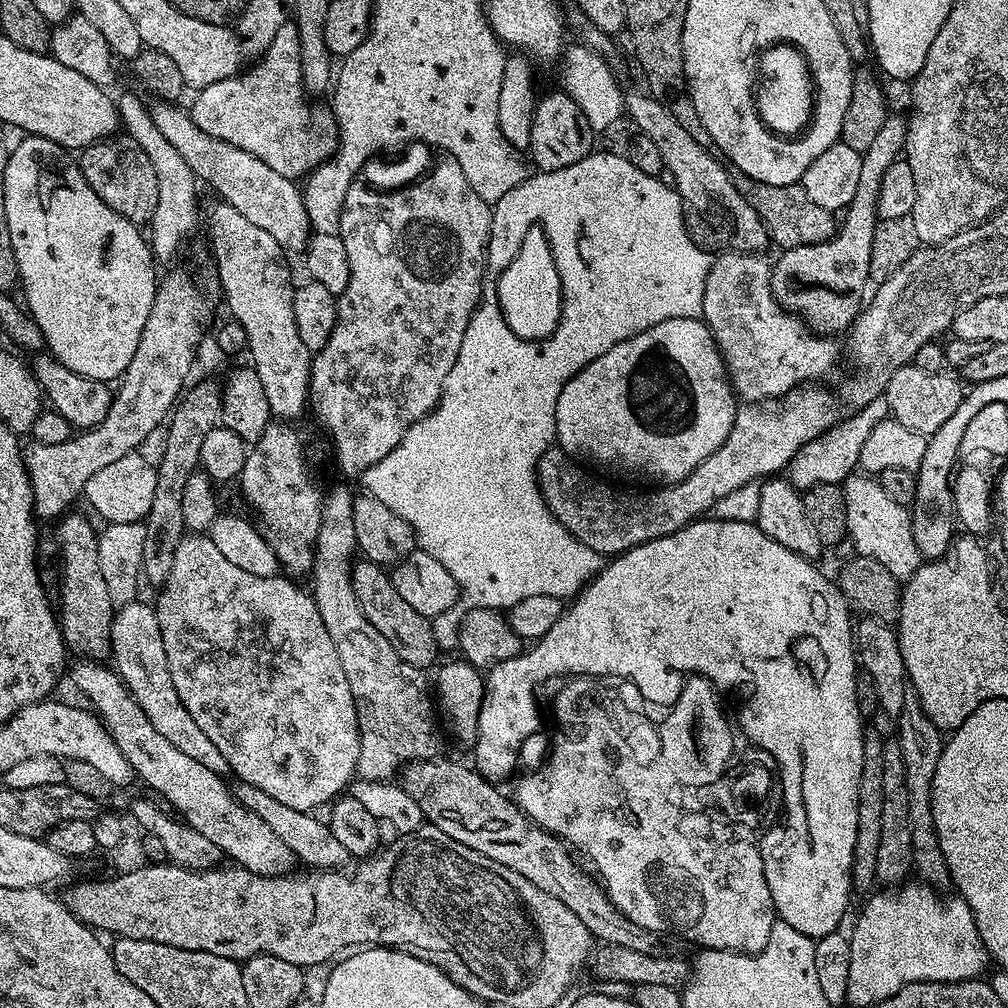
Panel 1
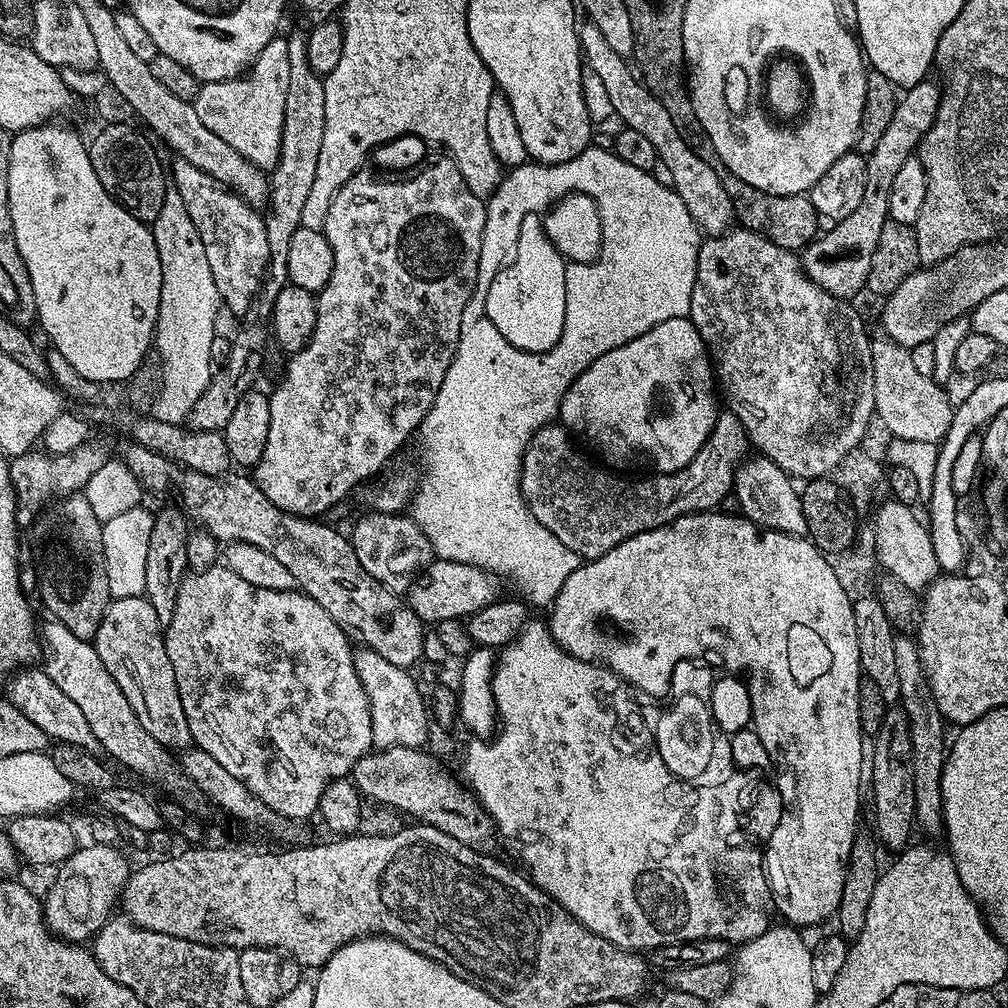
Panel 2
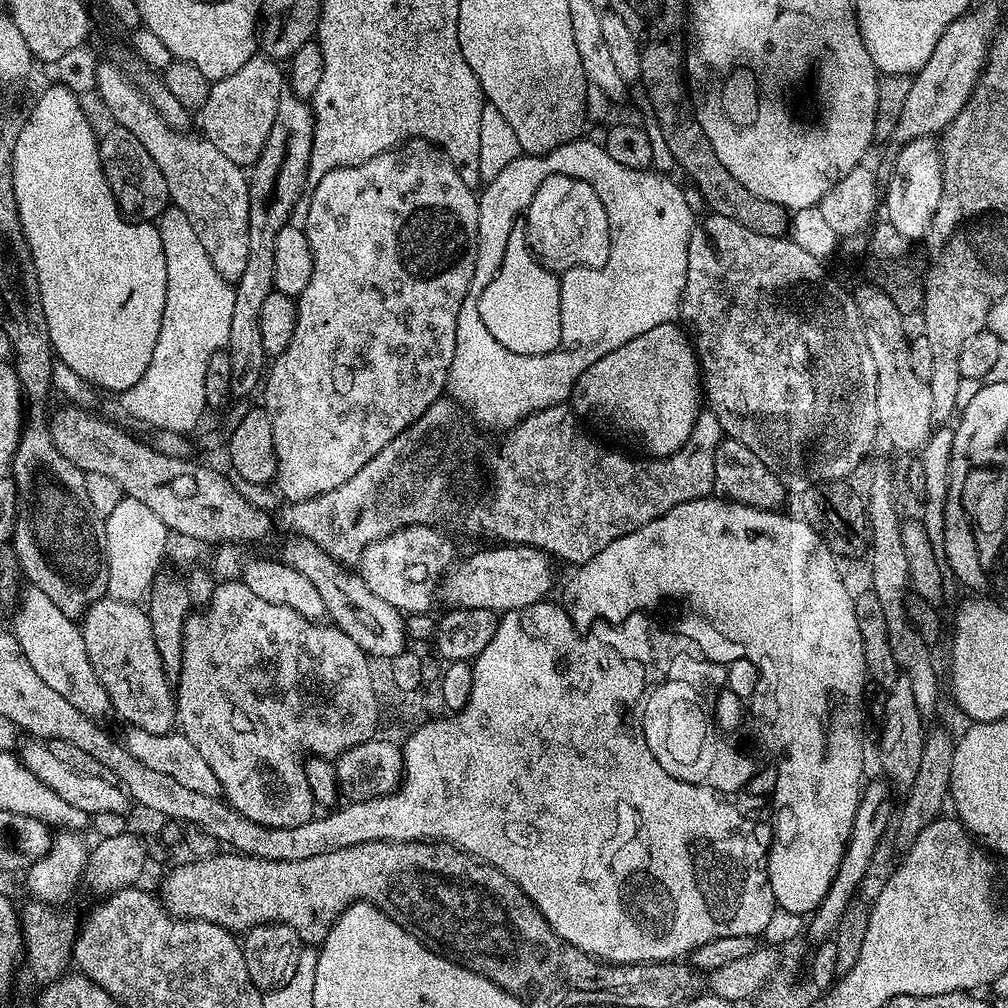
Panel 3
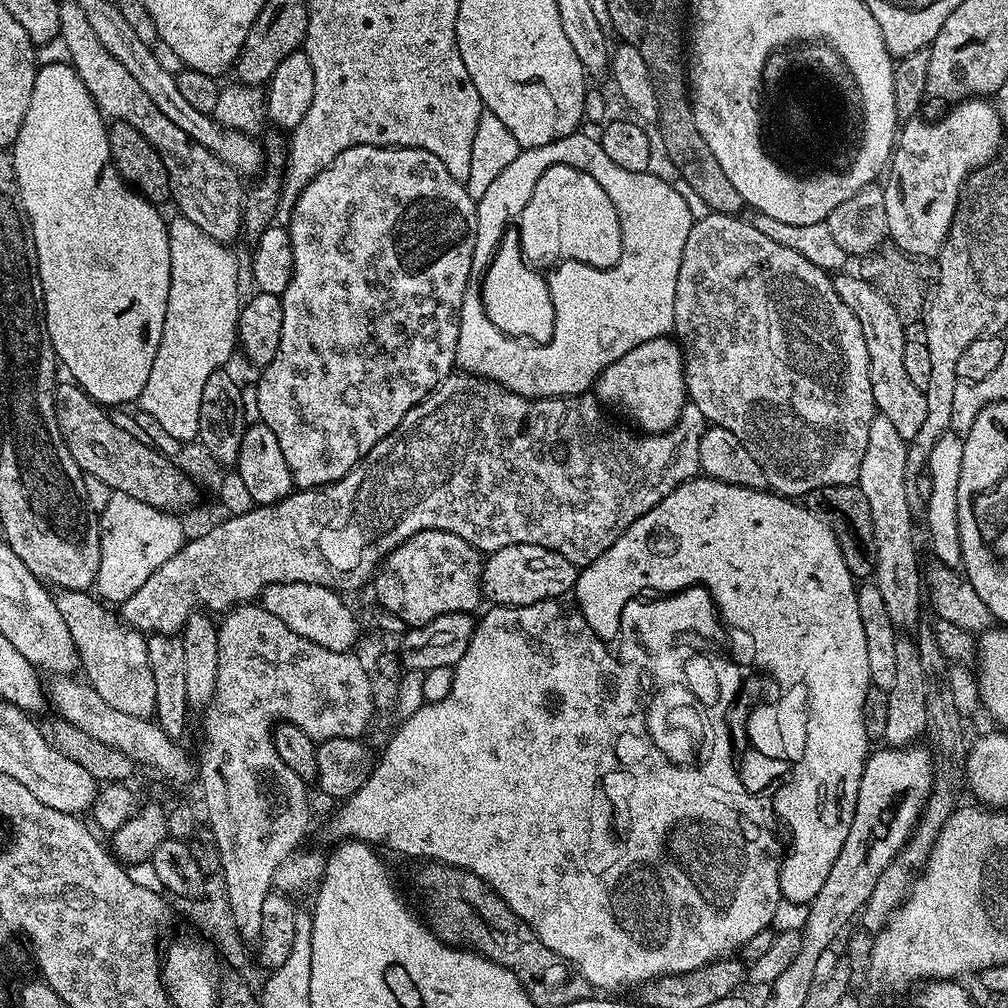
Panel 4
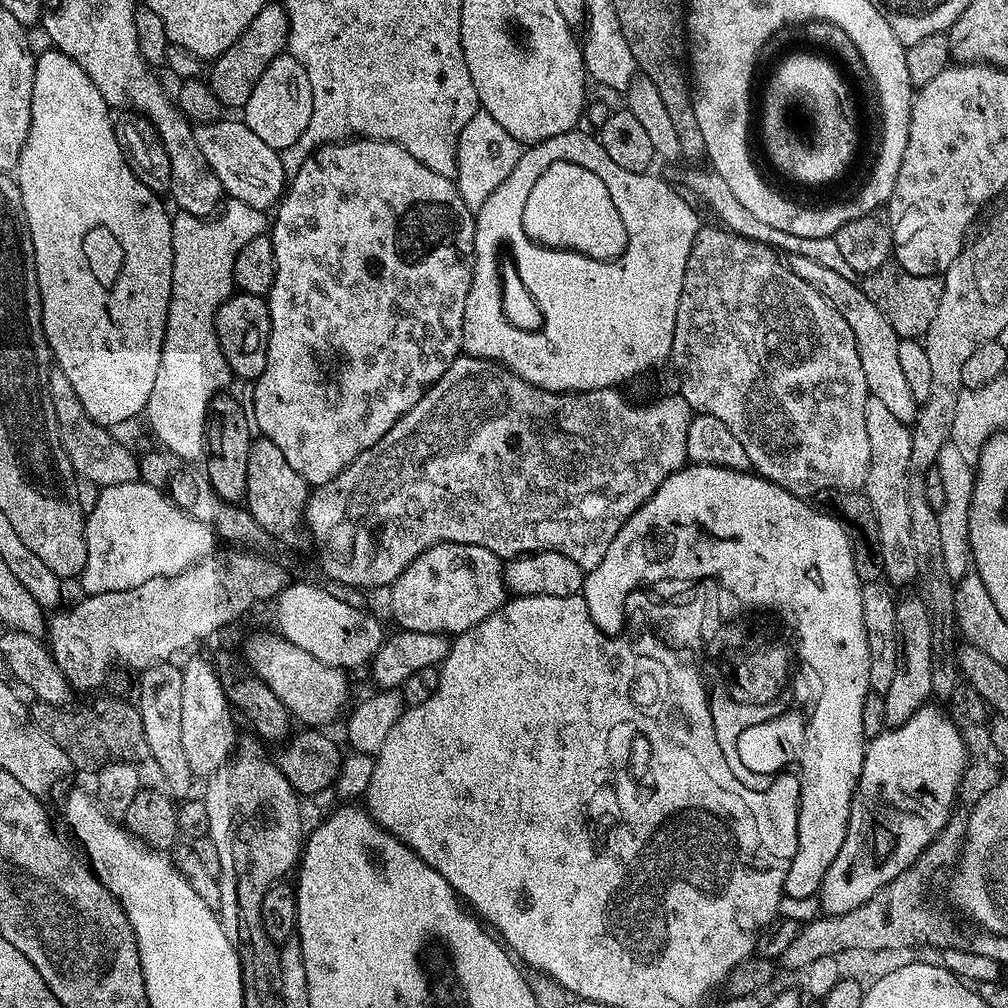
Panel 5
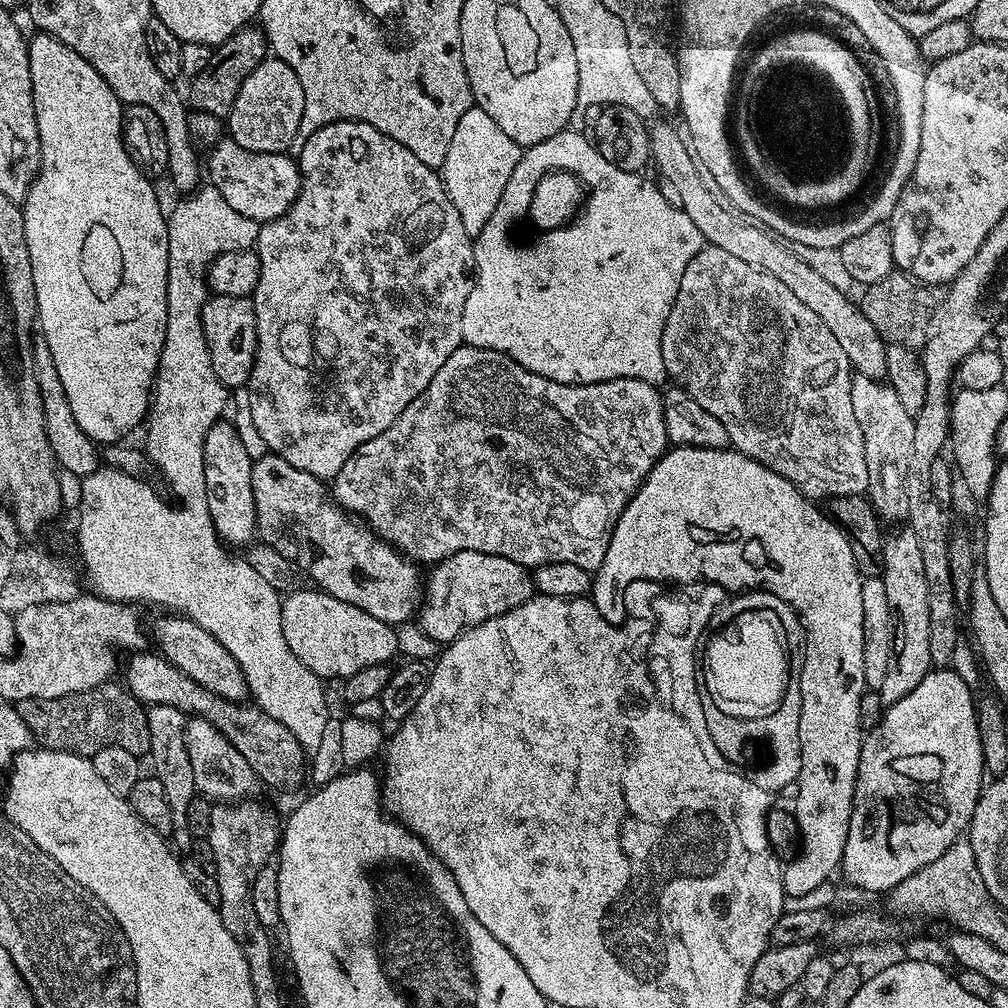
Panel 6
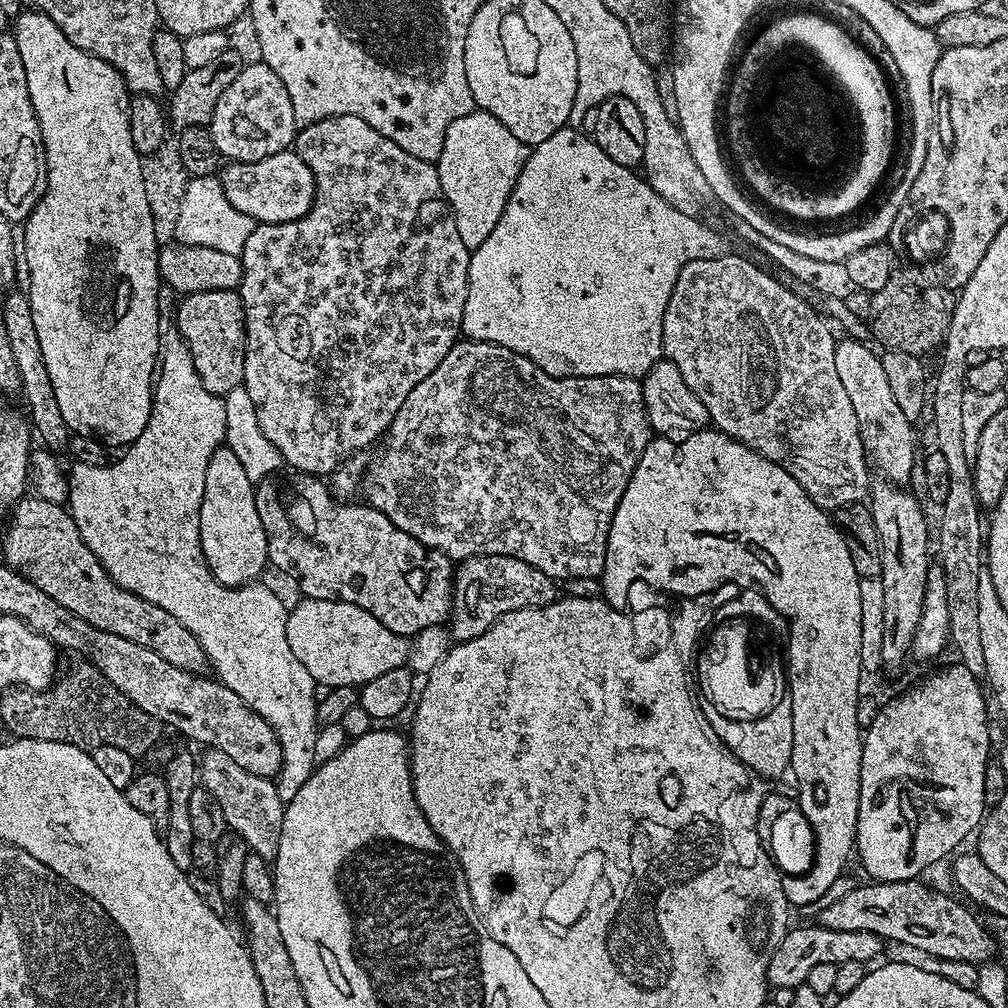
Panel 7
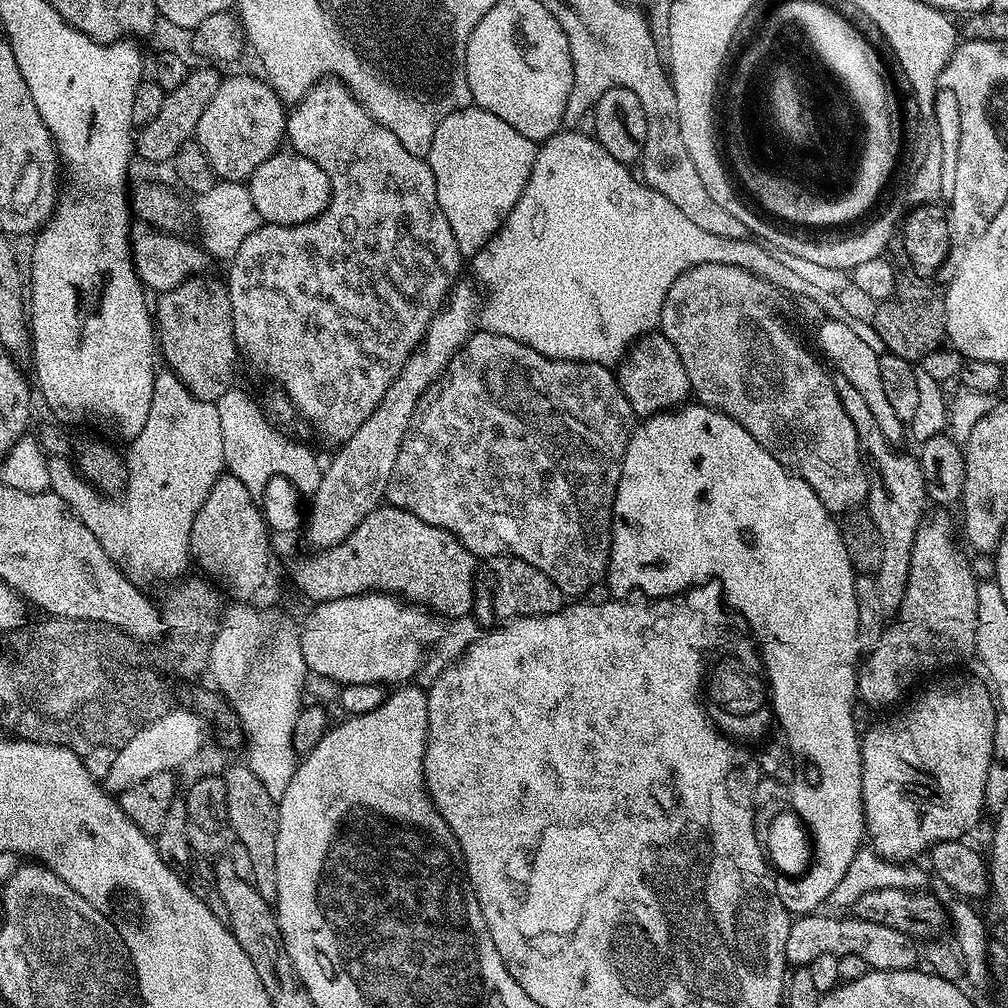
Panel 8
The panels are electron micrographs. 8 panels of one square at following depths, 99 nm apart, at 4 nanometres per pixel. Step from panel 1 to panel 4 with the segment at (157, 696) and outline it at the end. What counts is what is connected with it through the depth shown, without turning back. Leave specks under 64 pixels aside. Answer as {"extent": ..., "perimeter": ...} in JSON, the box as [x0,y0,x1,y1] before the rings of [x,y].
{"extent":[54,590,156,719],"perimeter":[[[60,590],[55,593],[54,599],[67,629],[70,630],[74,646],[77,647],[79,667],[88,675],[85,676],[87,683],[117,710],[151,719],[156,711],[154,674],[150,674],[145,633],[124,623],[105,601],[97,598],[91,591]]]}

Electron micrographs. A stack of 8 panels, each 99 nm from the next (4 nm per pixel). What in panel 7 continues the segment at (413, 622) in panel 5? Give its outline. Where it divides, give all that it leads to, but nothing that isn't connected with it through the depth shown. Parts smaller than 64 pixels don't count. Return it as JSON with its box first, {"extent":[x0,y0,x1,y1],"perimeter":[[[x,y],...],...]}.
{"extent":[450,556,557,642],"perimeter":[[[471,556],[468,560],[459,561],[455,565],[452,577],[452,614],[450,617],[450,633],[453,641],[459,642],[478,638],[502,614],[510,614],[510,610],[522,610],[523,608],[541,608],[557,599],[557,581],[550,579],[542,570],[530,566],[513,556]]]}

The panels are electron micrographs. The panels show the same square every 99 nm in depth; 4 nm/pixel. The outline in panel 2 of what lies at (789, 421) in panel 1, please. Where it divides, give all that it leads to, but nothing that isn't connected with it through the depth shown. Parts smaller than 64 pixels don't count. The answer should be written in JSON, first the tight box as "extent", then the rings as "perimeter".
{"extent":[520,411,750,561],"perimeter":[[[721,411],[716,417],[716,425],[706,438],[702,450],[694,454],[694,458],[682,470],[667,474],[648,474],[645,480],[623,480],[623,475],[609,470],[607,467],[595,468],[590,461],[575,448],[573,437],[567,428],[559,422],[547,424],[545,428],[536,429],[534,438],[524,451],[524,461],[520,467],[520,489],[528,508],[562,542],[562,546],[570,546],[585,561],[596,560],[602,554],[614,550],[618,542],[626,542],[626,538],[634,538],[634,534],[642,534],[646,530],[654,530],[658,526],[666,526],[679,516],[691,512],[706,512],[721,507],[724,499],[729,499],[733,491],[732,480],[736,476],[736,467],[745,459],[750,445],[744,434],[744,427],[732,412]]]}

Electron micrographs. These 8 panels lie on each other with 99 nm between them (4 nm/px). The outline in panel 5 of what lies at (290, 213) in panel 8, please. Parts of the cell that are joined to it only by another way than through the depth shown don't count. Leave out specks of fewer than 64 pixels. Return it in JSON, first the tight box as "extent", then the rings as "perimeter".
{"extent":[194,119,286,209],"perimeter":[[[228,119],[195,125],[194,138],[198,142],[198,150],[202,150],[206,162],[210,162],[210,170],[218,174],[218,182],[231,199],[246,202],[246,206],[271,209],[286,191],[280,152],[266,146],[266,142],[262,142],[262,138],[258,138],[258,134],[254,134],[243,119]]]}

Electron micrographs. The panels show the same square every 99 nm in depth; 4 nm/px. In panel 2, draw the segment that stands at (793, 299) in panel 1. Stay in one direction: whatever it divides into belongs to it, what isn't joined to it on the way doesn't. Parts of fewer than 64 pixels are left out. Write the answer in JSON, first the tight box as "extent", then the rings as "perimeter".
{"extent":[800,79,940,298],"perimeter":[[[924,79],[907,89],[897,99],[894,118],[890,118],[890,126],[878,138],[878,146],[866,158],[866,190],[862,193],[862,203],[854,214],[835,221],[828,233],[817,235],[803,249],[800,256],[800,265],[804,267],[805,274],[813,280],[822,290],[841,298],[852,298],[855,292],[864,292],[870,274],[870,258],[874,258],[874,246],[878,246],[878,237],[882,235],[882,226],[889,220],[890,185],[894,182],[894,174],[919,149],[934,118],[938,114],[940,105],[939,83],[931,84],[931,79]]]}

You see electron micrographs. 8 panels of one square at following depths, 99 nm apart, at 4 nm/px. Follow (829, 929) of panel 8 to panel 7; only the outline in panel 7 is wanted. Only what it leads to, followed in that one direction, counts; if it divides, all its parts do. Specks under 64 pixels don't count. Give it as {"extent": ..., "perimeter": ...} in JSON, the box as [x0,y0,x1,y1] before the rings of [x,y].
{"extent":[768,922,881,990],"perimeter":[[[815,922],[809,924],[809,928],[789,927],[787,934],[782,938],[782,942],[778,942],[768,967],[768,983],[773,989],[787,988],[787,990],[793,990],[799,987],[807,981],[810,970],[814,970],[814,966],[838,965],[842,962],[858,962],[867,965],[868,960],[874,959],[879,952],[881,955],[881,937],[874,935],[873,932],[826,930]]]}

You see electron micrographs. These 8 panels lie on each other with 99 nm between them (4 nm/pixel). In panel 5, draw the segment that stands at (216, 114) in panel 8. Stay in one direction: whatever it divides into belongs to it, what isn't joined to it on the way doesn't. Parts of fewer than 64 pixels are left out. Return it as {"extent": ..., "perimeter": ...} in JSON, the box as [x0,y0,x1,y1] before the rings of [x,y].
{"extent":[242,54,312,150],"perimeter":[[[281,54],[272,59],[262,78],[258,78],[254,90],[250,90],[250,98],[242,109],[242,119],[254,134],[258,134],[258,138],[262,138],[262,142],[266,142],[266,146],[283,150],[302,138],[302,130],[306,130],[310,123],[311,109],[312,87],[302,62],[291,54]]]}

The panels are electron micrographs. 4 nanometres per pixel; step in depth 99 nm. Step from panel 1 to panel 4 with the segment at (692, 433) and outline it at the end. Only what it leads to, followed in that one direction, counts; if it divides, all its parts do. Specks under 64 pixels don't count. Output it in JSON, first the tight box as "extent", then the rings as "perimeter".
{"extent":[594,336,689,433],"perimeter":[[[668,336],[642,342],[642,346],[636,346],[630,354],[624,354],[618,362],[610,362],[610,366],[602,370],[594,385],[594,395],[605,409],[613,408],[641,433],[670,431],[678,422],[684,405],[689,403],[684,381],[684,355],[680,353],[679,344]]]}

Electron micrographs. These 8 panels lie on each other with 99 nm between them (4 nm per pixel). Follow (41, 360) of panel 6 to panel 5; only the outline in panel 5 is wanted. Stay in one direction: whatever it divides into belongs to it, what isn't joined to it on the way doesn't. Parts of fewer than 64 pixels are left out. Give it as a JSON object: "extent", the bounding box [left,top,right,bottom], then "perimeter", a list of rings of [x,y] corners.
{"extent":[47,367,141,488],"perimeter":[[[53,367],[49,371],[47,389],[54,406],[54,418],[58,418],[60,441],[77,477],[88,479],[100,488],[109,488],[115,484],[128,486],[141,479],[137,453],[132,453],[122,441],[115,440],[109,429],[94,422],[94,418],[90,418],[90,414],[82,410],[82,402],[78,402],[74,386],[70,386],[70,381],[60,368]]]}

